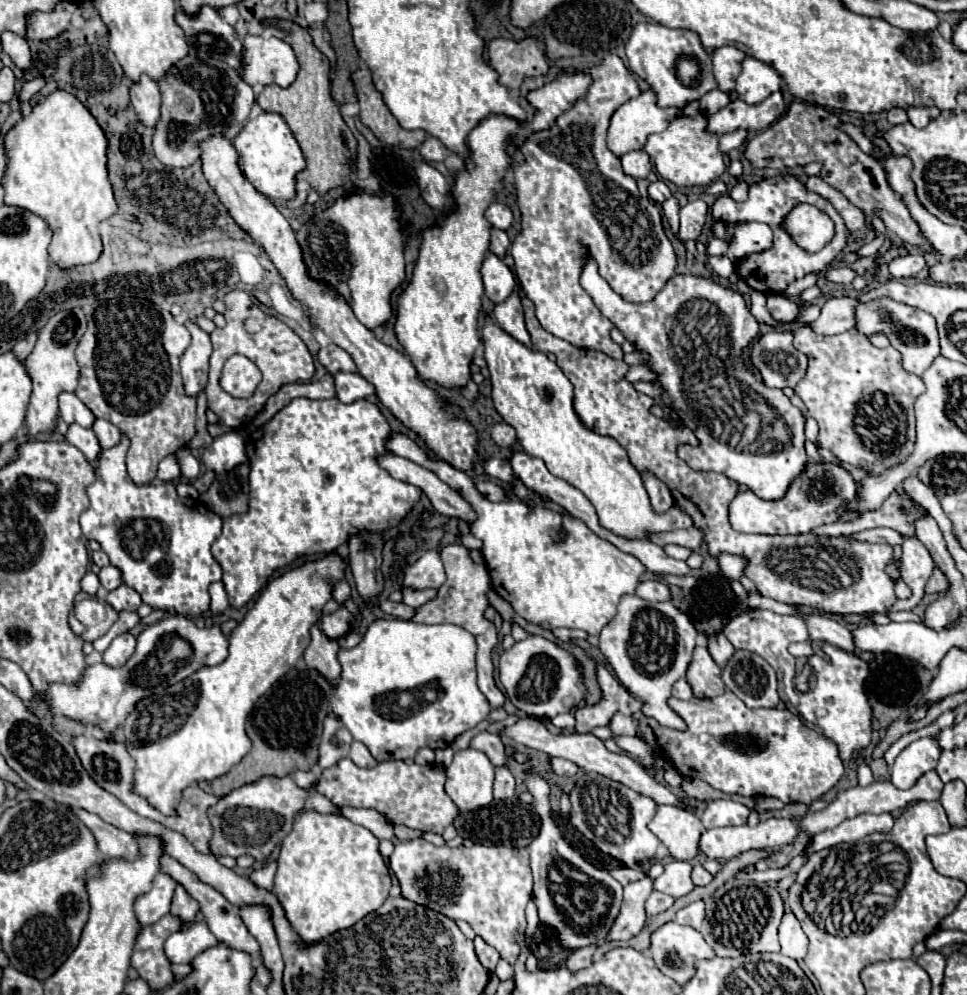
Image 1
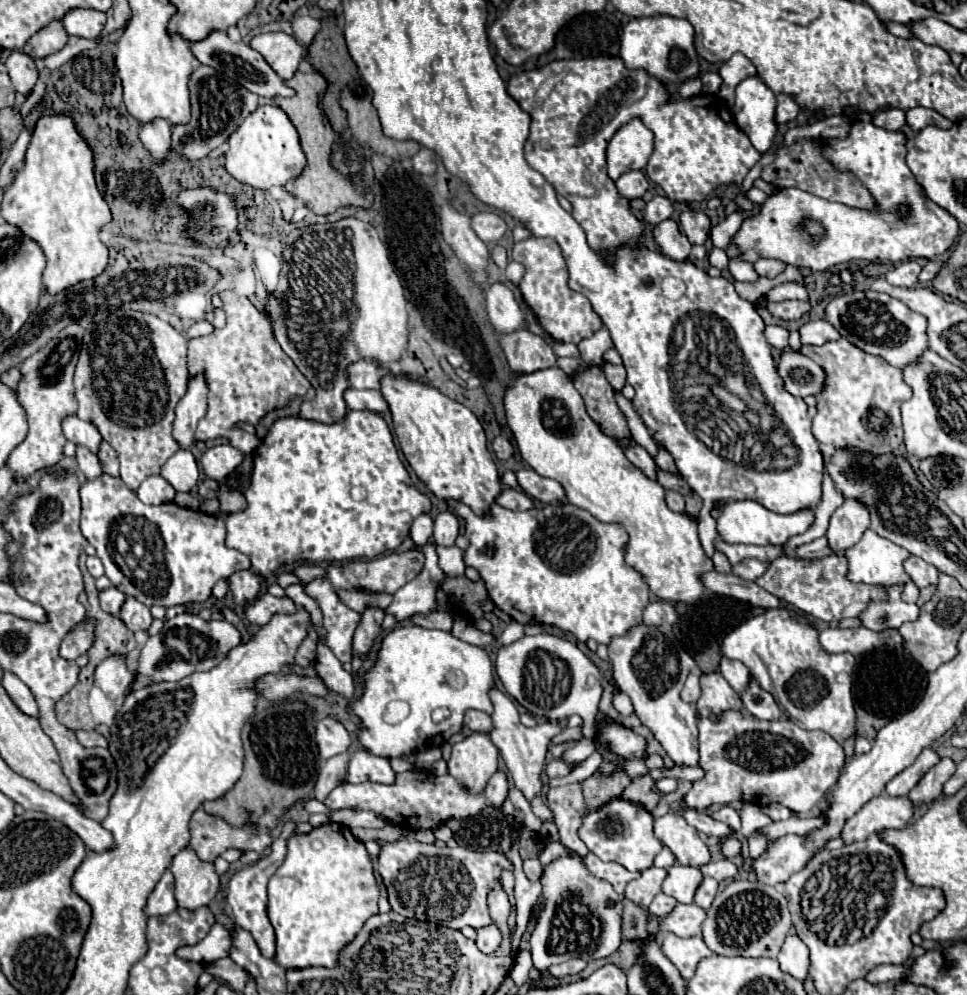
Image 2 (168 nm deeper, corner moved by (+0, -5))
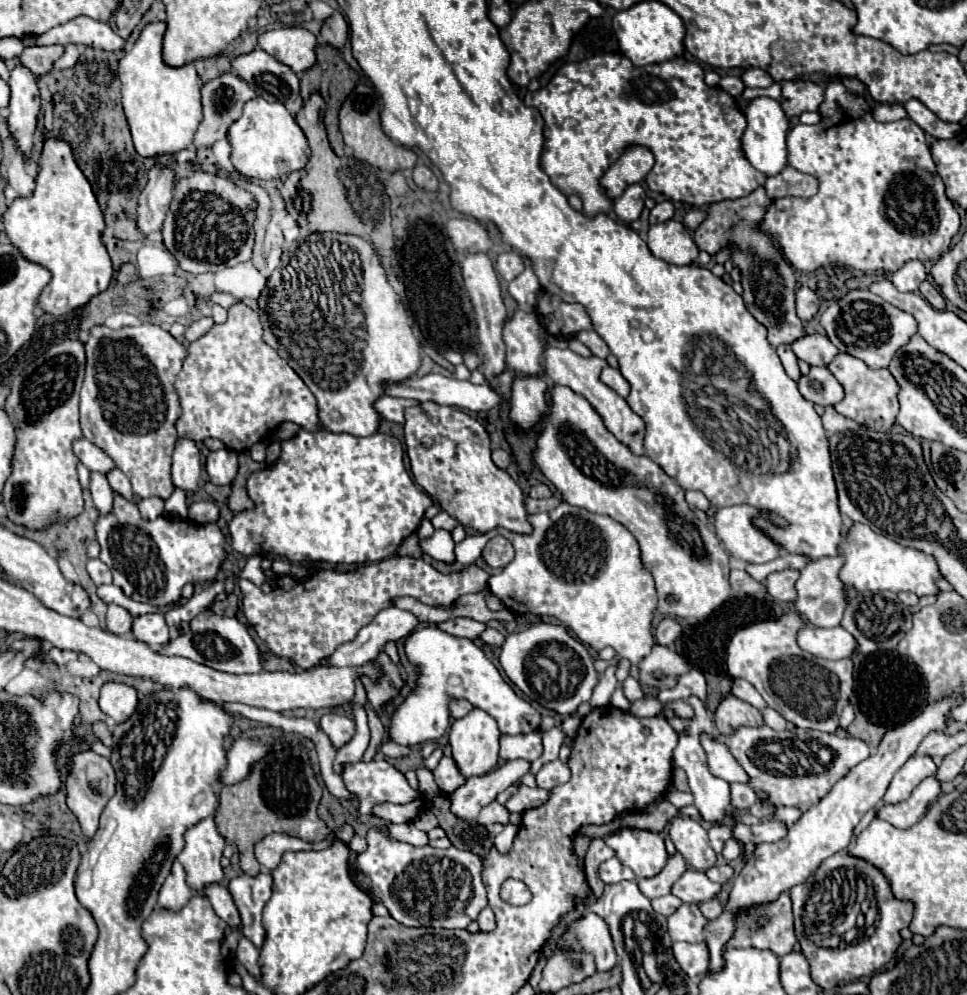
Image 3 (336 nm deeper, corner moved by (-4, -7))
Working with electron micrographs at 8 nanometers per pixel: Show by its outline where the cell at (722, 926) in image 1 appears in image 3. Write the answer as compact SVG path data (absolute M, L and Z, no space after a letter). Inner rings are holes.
M782 892L782 896L774 904L764 904L762 908L754 908L754 912L746 912L742 920L738 920L738 932L728 946L734 948L770 948L774 954L784 956L796 944L794 922L792 922L792 902L790 894Z

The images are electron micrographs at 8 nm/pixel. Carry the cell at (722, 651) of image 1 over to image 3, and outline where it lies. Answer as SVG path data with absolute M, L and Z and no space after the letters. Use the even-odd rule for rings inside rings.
M734 680L734 684L732 684L732 694L734 694L736 698L752 704L752 706L758 708L760 712L766 708L764 698L762 698L762 696L758 694L758 690L756 690L750 682L746 682L746 680Z

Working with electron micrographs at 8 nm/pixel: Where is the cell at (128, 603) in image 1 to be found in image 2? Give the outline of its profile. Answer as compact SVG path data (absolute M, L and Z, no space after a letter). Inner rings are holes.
M128 596L126 602L122 604L120 612L118 612L120 620L135 633L137 644L142 647L147 639L146 628L150 626L152 622L152 616L150 616L150 608L142 602L138 602L134 596Z

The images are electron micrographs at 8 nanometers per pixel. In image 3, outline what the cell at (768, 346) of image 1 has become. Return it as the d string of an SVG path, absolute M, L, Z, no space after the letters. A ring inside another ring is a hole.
M810 368L808 376L800 378L798 384L800 394L820 406L834 406L844 398L844 388L838 384L838 380L828 372L828 368Z

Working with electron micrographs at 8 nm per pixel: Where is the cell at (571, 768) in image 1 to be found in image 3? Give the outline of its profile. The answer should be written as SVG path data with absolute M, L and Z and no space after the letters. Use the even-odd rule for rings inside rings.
M560 760L544 764L540 768L540 772L536 774L536 786L544 788L544 790L550 790L550 788L564 784L568 780L570 780L570 768L568 768L568 764L560 762Z

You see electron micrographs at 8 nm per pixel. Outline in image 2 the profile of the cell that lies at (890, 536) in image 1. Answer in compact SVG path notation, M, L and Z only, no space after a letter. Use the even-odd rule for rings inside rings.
M818 538L818 540L810 542L810 544L800 546L800 548L796 550L796 556L798 556L798 558L810 558L810 560L814 560L814 558L824 558L824 556L828 556L830 552L832 552L832 548L830 548L828 540L826 540L826 538Z

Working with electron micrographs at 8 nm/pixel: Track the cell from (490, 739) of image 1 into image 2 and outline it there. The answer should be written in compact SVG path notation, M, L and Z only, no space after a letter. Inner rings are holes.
M498 770L498 772L490 778L484 794L486 794L486 798L488 798L494 806L502 806L506 794L508 794L508 778L506 778L506 774L504 774L502 770Z

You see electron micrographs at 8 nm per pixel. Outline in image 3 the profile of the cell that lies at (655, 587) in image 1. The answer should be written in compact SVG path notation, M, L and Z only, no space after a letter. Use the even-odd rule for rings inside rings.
M664 618L656 628L656 642L662 646L672 646L674 640L680 636L682 626L674 618Z

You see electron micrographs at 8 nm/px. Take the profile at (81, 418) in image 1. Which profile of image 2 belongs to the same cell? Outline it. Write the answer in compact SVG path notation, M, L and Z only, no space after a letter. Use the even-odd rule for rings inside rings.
M70 414L62 420L62 428L64 428L66 440L72 440L74 444L84 444L92 452L98 452L102 436L98 434L98 428L92 422L80 420L76 414Z

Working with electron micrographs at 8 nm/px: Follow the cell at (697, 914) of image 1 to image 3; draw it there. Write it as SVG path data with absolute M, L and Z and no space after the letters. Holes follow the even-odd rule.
M682 904L668 918L668 934L670 938L682 942L702 942L704 940L704 924L708 920L702 916L696 904Z

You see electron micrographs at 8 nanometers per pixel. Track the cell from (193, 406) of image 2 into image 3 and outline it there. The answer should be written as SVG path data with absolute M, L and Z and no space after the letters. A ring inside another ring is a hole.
M178 440L172 458L172 482L186 494L198 492L200 452L192 440Z

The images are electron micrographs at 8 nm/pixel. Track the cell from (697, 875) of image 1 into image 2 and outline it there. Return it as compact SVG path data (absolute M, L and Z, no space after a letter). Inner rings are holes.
M704 876L702 882L700 882L700 886L698 886L698 890L696 890L694 904L698 904L700 908L708 910L710 904L712 904L712 900L714 900L714 896L716 896L716 892L718 892L718 888L720 888L720 884L714 878Z

